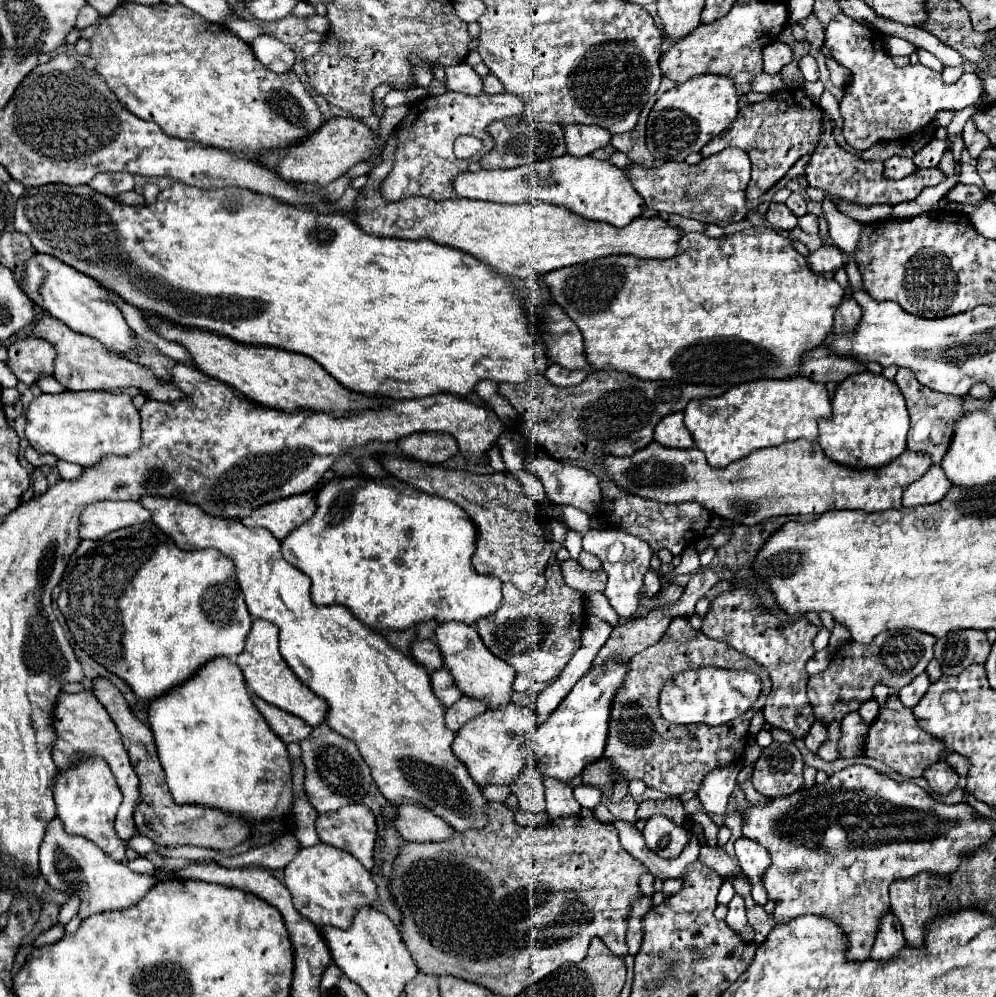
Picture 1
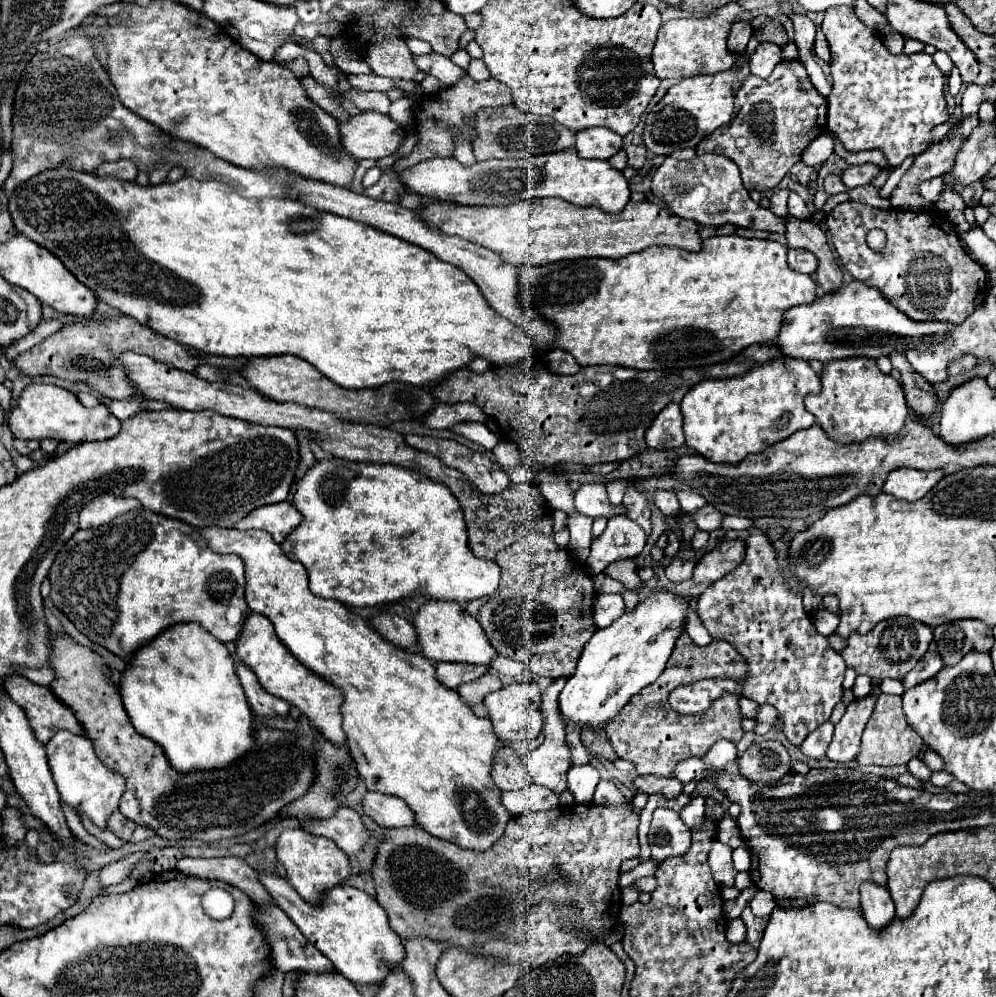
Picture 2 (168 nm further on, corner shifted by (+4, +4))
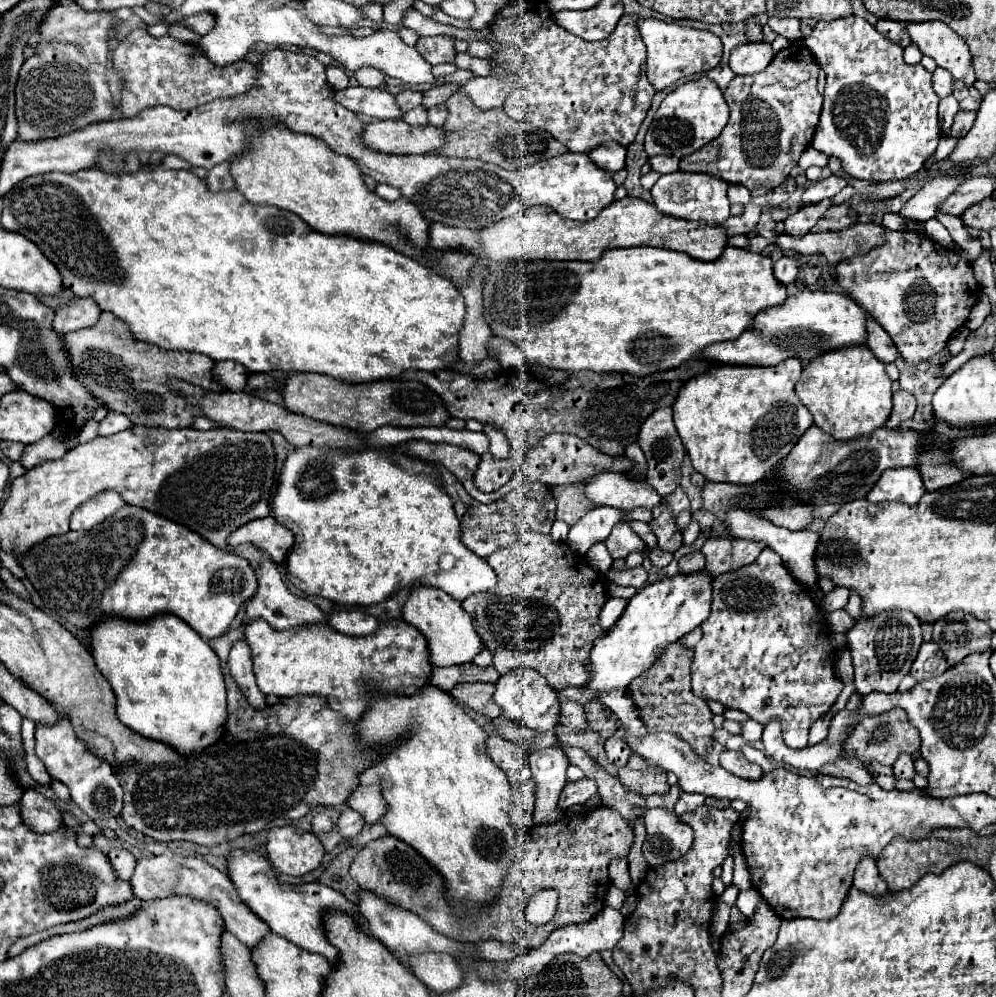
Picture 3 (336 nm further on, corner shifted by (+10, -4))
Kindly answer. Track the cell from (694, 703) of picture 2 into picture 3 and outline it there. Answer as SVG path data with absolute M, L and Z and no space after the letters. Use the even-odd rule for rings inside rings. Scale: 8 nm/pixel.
M765 548L753 564L713 580L711 616L701 624L701 630L703 638L695 646L691 664L693 692L701 698L717 700L725 708L741 710L761 726L779 720L783 742L793 750L807 748L811 724L829 712L843 690L843 682L835 670L835 648L829 642L829 628L821 606L817 602L811 604L809 590L793 580L783 560L771 548Z

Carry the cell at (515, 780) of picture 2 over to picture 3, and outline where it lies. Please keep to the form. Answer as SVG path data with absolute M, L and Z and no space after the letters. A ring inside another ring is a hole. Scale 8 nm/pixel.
M489 736L485 746L489 758L505 772L511 786L521 786L527 778L531 778L529 750L525 746L507 742L501 736Z

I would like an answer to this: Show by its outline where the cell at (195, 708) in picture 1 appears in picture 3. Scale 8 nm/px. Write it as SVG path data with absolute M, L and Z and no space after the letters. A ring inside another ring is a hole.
M153 616L145 624L133 624L133 620L101 620L97 628L89 630L89 644L97 668L115 690L117 716L125 726L141 736L175 746L179 754L199 752L223 736L227 700L221 662L211 646L189 624L181 622L179 616Z

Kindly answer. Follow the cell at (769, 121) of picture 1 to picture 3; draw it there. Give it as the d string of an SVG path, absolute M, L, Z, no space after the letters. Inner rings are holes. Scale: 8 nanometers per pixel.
M791 44L789 48L781 50L779 54L775 54L773 62L769 64L769 68L765 68L765 72L759 72L753 76L735 76L729 82L727 90L723 92L731 108L729 124L723 128L723 132L715 140L705 144L705 148L699 148L697 152L683 156L679 170L703 172L703 174L717 176L729 184L743 184L749 188L751 196L765 196L771 190L775 190L789 176L793 166L797 166L801 152L809 148L819 122L821 104L823 104L823 98L817 92L819 64L811 56L809 48L805 50L801 48L805 48L805 44Z

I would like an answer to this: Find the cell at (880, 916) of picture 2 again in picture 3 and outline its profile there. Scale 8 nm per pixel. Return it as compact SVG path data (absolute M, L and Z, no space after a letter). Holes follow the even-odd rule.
M863 856L861 862L857 864L857 870L855 870L855 878L853 878L853 884L857 884L859 890L863 892L869 892L873 896L881 896L885 894L887 890L887 884L885 880L881 878L879 870L877 870L877 862L873 856Z

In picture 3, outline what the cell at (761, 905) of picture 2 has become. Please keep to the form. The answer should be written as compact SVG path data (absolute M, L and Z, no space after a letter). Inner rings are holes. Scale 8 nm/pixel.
M741 890L739 896L737 896L737 908L743 912L743 916L751 916L753 910L757 908L761 900L761 894L757 890Z

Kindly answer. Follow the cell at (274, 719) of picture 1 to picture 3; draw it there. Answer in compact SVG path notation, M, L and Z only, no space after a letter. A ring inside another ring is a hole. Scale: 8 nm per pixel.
M237 640L231 648L229 654L229 672L235 678L235 682L239 684L241 692L245 694L245 698L249 700L251 706L255 708L263 708L267 704L265 694L257 688L255 682L255 674L253 674L253 660L251 660L251 648L245 640Z

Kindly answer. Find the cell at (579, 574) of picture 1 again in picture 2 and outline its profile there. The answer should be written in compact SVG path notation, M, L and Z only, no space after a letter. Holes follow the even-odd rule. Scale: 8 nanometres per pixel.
M635 558L631 560L619 560L619 562L613 562L609 564L605 570L603 570L605 576L609 578L615 578L619 582L623 582L629 590L641 590L643 588L643 582L637 574L637 566L635 566Z

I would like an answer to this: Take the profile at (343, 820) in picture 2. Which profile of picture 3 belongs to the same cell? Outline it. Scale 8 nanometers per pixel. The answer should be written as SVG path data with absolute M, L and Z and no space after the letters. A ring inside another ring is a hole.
M345 808L341 814L339 814L339 820L337 820L337 828L339 828L339 834L343 838L353 838L361 832L361 828L365 826L365 820L359 816L359 812L355 812L353 808Z

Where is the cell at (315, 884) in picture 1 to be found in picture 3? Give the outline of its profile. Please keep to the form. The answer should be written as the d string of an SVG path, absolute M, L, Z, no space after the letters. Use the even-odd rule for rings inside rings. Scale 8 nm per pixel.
M287 824L267 832L267 854L281 874L301 876L321 864L325 848L315 834Z

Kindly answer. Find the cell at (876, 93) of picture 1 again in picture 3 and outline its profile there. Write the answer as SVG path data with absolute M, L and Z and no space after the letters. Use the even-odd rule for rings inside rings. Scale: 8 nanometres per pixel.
M845 16L841 20L829 22L821 20L813 26L813 32L803 38L803 42L827 74L823 112L811 146L825 156L839 158L841 168L857 180L905 180L919 172L925 164L925 158L937 150L941 134L937 122L939 98L931 86L931 72L927 72L921 64L905 64L903 48L879 34L865 18L859 16Z

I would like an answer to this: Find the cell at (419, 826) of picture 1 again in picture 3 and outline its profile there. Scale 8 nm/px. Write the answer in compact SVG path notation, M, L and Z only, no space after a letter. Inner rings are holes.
M359 784L357 788L353 788L353 792L349 794L349 806L355 808L357 812L361 812L361 816L367 824L379 822L381 816L385 814L385 808L387 808L381 798L379 784L371 784L371 786Z

